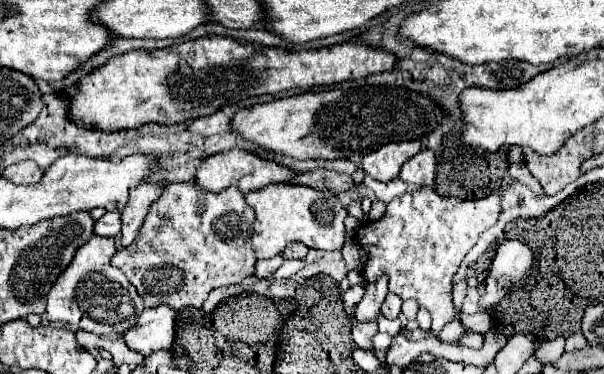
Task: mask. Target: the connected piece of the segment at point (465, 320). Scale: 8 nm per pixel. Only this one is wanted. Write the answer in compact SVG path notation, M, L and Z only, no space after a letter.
M486 311L473 315L462 313L462 324L466 329L475 329L480 333L485 333L492 328L492 318Z

